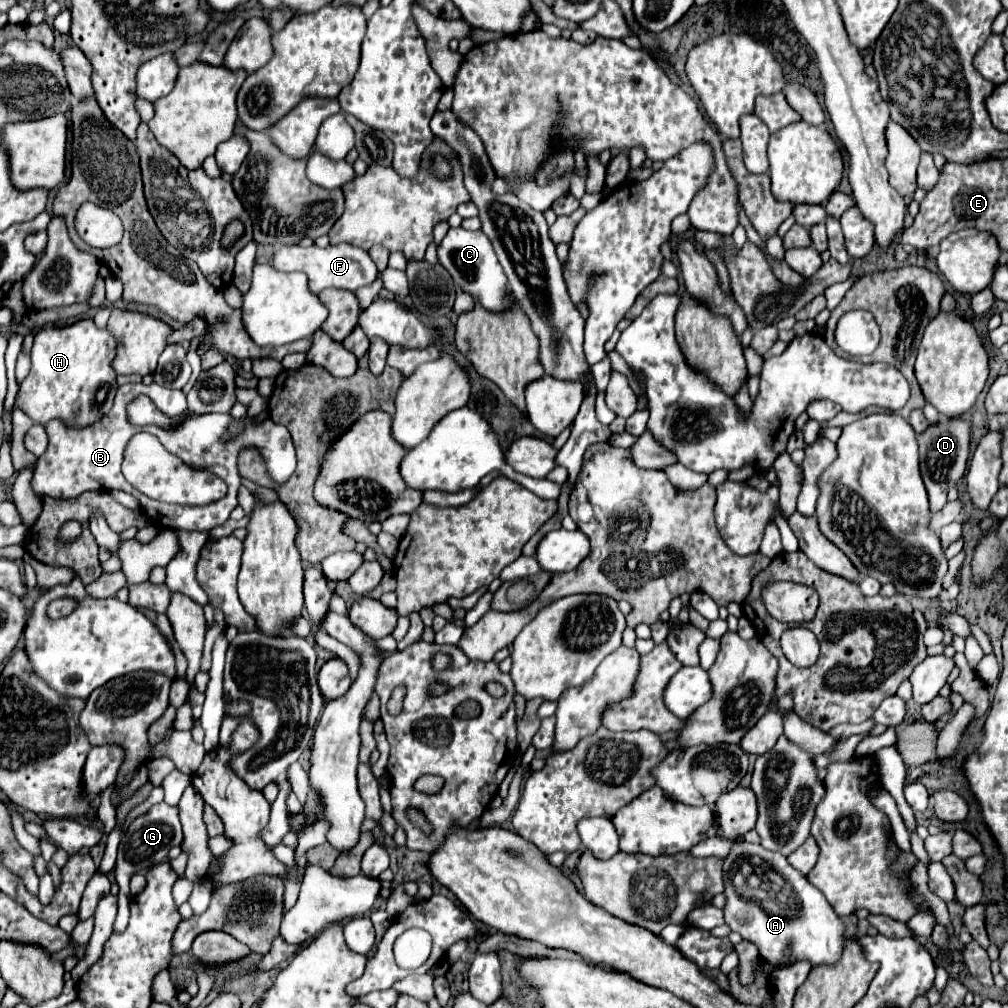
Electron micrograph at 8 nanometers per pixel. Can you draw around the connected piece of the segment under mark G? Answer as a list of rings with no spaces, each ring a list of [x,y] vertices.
[[[165,802],[155,804],[149,808],[147,814],[135,818],[127,830],[127,834],[123,834],[121,844],[119,844],[119,854],[117,854],[117,866],[115,866],[115,880],[119,884],[119,914],[117,920],[113,924],[113,932],[123,932],[127,928],[127,918],[129,918],[129,902],[131,902],[131,892],[129,892],[129,880],[133,874],[149,870],[151,866],[167,860],[167,854],[173,846],[179,846],[183,840],[183,832],[181,832],[181,822],[179,822],[179,810],[175,806],[169,806]]]

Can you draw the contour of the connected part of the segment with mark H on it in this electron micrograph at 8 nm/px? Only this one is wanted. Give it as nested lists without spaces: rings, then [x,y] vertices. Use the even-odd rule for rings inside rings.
[[[79,320],[71,326],[63,328],[53,328],[45,326],[35,334],[33,350],[31,350],[31,372],[29,376],[21,382],[19,386],[19,398],[15,400],[15,406],[27,412],[35,424],[47,424],[53,418],[61,418],[71,426],[87,426],[99,420],[107,410],[113,406],[113,398],[117,392],[117,382],[115,382],[115,370],[111,366],[115,358],[117,342],[111,338],[111,332],[107,328],[97,328],[93,320]]]

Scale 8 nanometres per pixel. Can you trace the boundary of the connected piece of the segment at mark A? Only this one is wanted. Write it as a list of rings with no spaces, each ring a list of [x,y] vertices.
[[[737,838],[731,852],[723,858],[723,882],[727,904],[725,922],[745,940],[759,946],[759,952],[771,964],[785,964],[785,950],[793,952],[791,962],[809,960],[811,966],[835,964],[845,944],[845,926],[827,898],[805,874],[795,870],[783,854],[765,850],[761,844],[749,844]]]

